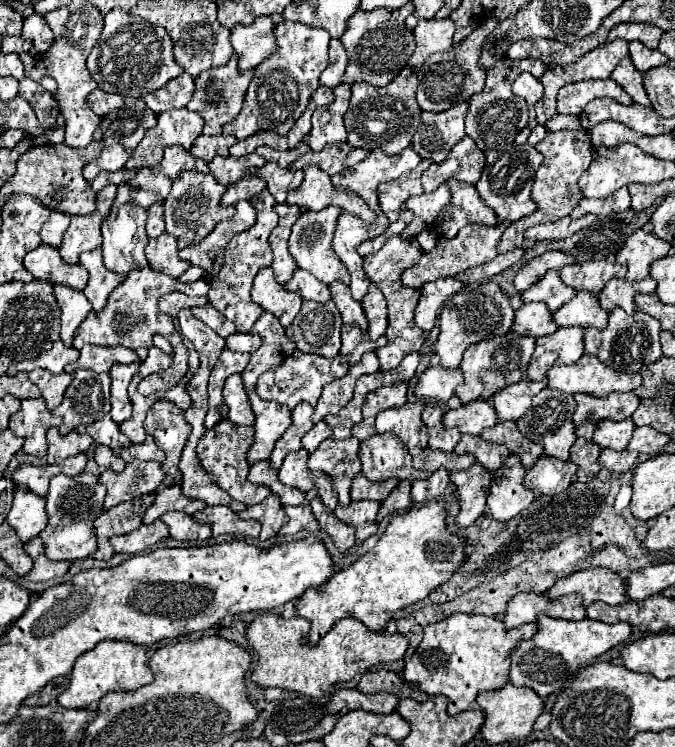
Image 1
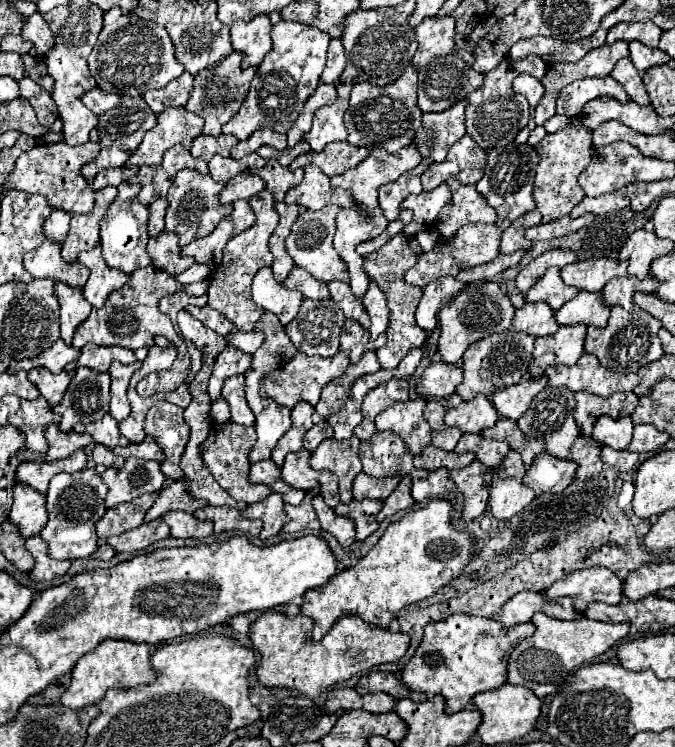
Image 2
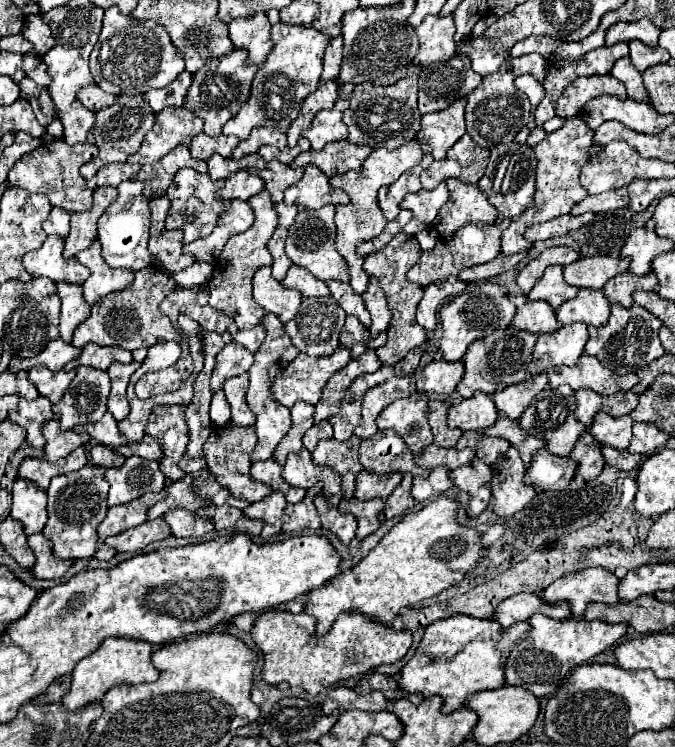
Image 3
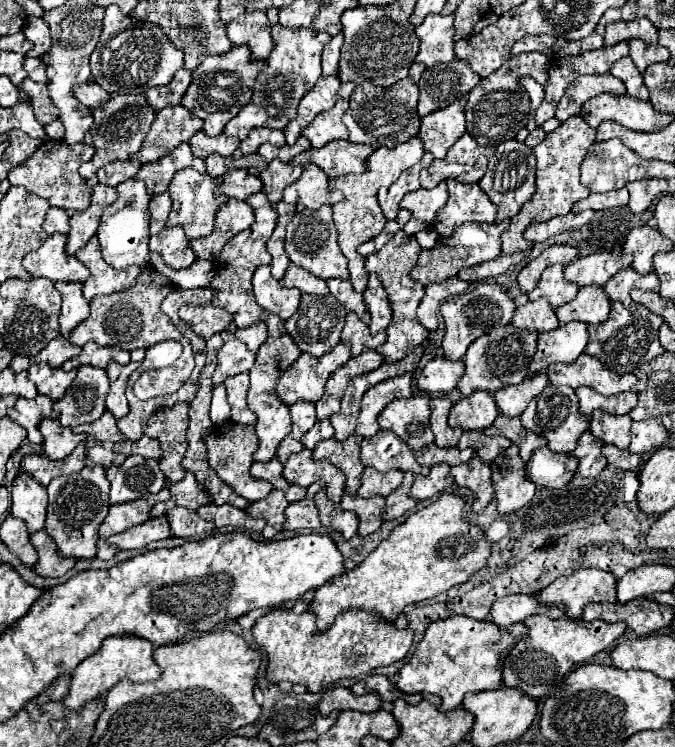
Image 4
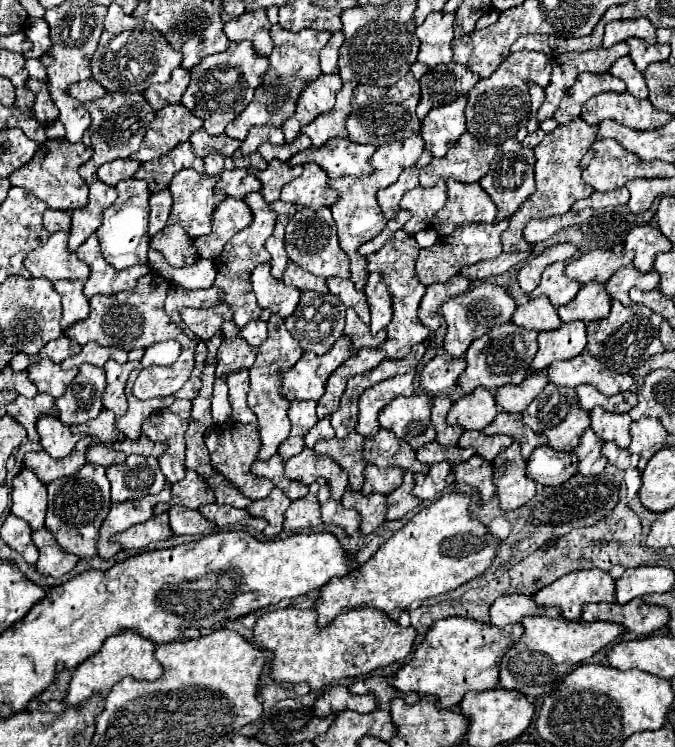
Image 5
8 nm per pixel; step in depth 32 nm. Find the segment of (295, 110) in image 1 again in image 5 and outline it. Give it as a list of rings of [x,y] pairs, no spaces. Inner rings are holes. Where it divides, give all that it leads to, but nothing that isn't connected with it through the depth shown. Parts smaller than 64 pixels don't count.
[[[273,25],[270,29],[270,37],[273,42],[276,42],[276,46],[274,46],[272,54],[268,56],[270,68],[262,76],[262,80],[254,92],[254,100],[244,108],[244,112],[236,120],[232,120],[232,124],[228,124],[226,134],[230,138],[244,140],[252,126],[274,124],[276,128],[282,128],[284,120],[294,116],[296,100],[300,98],[304,84],[308,84],[308,80],[316,80],[316,76],[320,76],[320,72],[322,72],[320,70],[320,50],[330,40],[330,36],[332,34],[320,32],[320,30],[291,32],[280,25]]]

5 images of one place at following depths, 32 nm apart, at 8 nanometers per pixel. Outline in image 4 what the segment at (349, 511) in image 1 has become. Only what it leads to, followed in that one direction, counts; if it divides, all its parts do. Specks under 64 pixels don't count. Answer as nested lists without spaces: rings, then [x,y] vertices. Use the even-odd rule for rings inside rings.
[[[342,496],[340,508],[344,510],[352,510],[356,512],[360,526],[358,526],[358,536],[368,536],[372,532],[376,532],[382,524],[382,514],[384,514],[384,498],[382,496],[374,496],[374,498],[358,498],[358,496]]]

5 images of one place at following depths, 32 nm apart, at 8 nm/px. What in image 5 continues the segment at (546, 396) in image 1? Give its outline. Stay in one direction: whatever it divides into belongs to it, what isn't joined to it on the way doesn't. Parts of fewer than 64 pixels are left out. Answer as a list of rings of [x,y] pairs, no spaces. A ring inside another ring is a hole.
[[[546,384],[540,396],[536,396],[536,400],[532,400],[530,406],[524,410],[522,420],[536,434],[544,434],[548,438],[550,448],[556,448],[562,452],[570,452],[578,444],[584,430],[590,426],[590,416],[580,408],[574,388],[556,386],[556,384]]]

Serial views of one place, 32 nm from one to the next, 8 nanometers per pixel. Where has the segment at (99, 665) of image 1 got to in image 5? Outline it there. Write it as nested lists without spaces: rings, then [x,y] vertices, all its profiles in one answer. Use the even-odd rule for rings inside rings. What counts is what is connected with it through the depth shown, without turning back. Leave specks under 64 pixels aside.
[[[126,630],[122,634],[116,634],[108,640],[104,640],[100,652],[96,652],[88,660],[84,660],[74,670],[70,690],[68,690],[68,696],[66,696],[64,704],[76,708],[82,702],[86,702],[88,698],[92,698],[94,694],[106,694],[124,676],[132,676],[134,680],[156,680],[156,678],[160,678],[162,676],[162,666],[154,658],[154,648],[156,646],[150,640],[142,638],[140,634],[136,634],[132,630]]]

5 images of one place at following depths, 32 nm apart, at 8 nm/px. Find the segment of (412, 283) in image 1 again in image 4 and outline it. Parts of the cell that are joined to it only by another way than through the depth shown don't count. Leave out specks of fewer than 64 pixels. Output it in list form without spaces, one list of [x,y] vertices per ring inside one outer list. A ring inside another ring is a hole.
[[[502,220],[502,222],[494,222],[494,224],[476,224],[476,222],[462,224],[460,228],[456,228],[456,232],[452,236],[440,238],[434,248],[422,250],[410,276],[416,282],[420,282],[422,286],[428,286],[434,282],[442,282],[450,276],[456,276],[462,268],[476,266],[480,262],[488,262],[488,260],[500,256],[500,234],[508,226],[510,226],[510,220]]]

